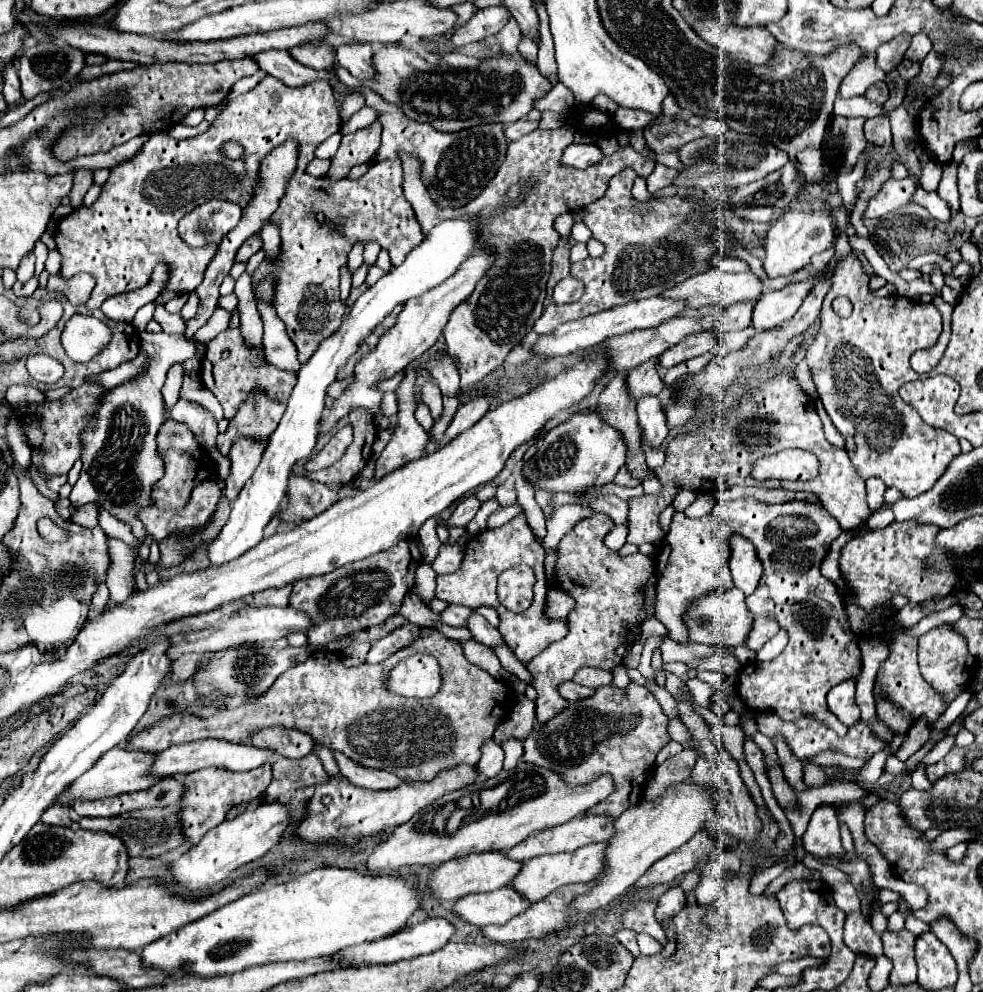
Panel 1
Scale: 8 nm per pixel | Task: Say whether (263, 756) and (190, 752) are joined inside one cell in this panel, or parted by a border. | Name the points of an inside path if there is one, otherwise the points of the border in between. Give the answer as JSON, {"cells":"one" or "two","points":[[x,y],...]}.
{"cells":"one","points":[[226,751]]}

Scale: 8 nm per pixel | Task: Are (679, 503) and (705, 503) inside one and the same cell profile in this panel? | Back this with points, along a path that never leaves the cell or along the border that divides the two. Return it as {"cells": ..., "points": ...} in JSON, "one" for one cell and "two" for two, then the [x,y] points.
{"cells":"two","points":[[685,512],[685,510],[696,500],[697,494]]}

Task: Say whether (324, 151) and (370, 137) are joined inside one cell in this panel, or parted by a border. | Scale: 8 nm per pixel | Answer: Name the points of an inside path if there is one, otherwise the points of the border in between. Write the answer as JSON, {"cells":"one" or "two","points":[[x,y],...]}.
{"cells":"two","points":[[331,160],[332,157],[334,157],[334,155],[336,155],[336,153],[338,152],[343,136]]}

